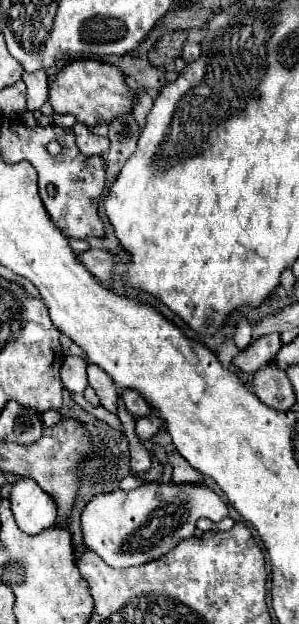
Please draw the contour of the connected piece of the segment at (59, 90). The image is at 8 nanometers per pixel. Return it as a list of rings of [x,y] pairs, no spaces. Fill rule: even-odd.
[[[80,58],[80,60],[66,64],[54,76],[54,82],[48,84],[48,102],[54,108],[54,112],[56,114],[72,114],[84,126],[96,126],[100,122],[110,122],[112,118],[126,114],[132,106],[132,100],[134,100],[134,92],[128,90],[128,86],[124,84],[124,74],[116,66],[104,64],[98,60],[88,60],[88,58]]]

